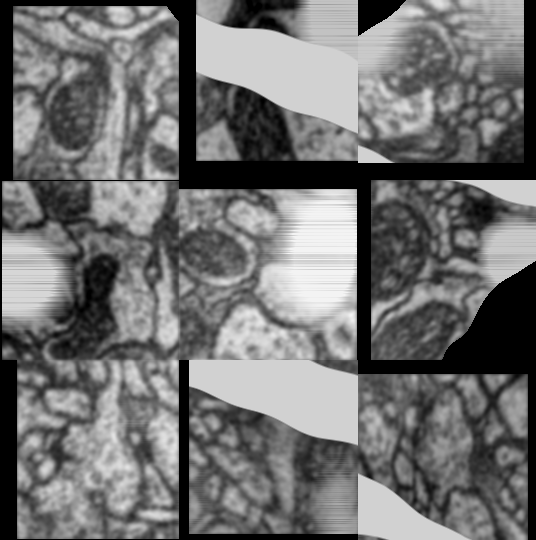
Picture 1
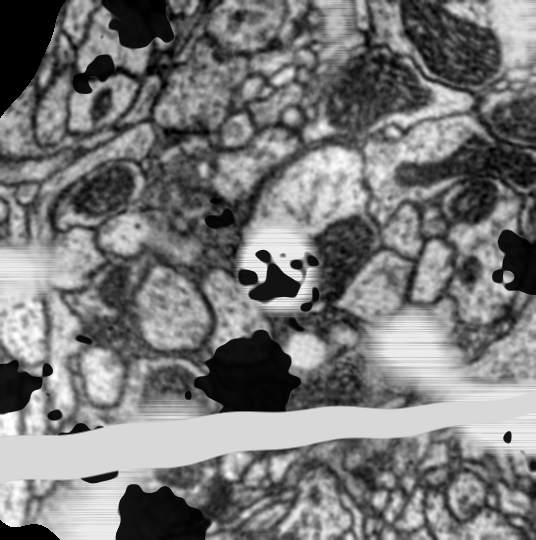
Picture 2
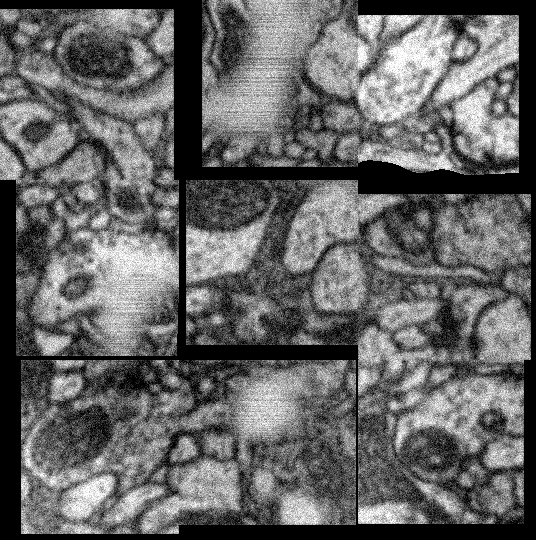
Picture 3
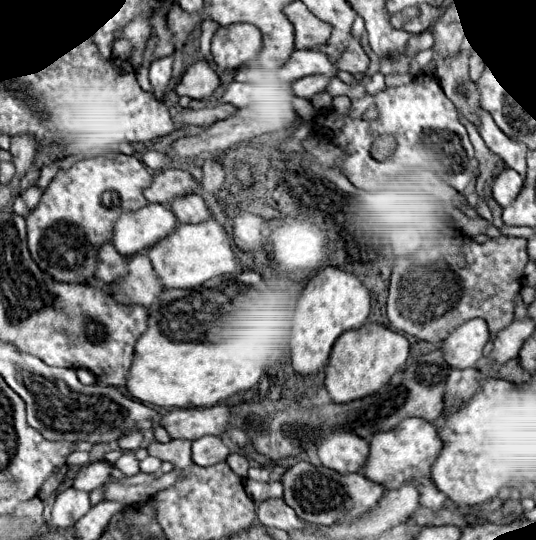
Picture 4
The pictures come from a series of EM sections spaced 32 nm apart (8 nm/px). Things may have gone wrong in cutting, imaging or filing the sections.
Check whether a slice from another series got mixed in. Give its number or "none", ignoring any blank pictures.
none

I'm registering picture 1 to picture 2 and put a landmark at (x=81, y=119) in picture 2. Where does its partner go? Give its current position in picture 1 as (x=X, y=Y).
(x=162, y=128)

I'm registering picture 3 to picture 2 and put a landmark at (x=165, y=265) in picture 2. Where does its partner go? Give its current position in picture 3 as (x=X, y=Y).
(x=313, y=303)

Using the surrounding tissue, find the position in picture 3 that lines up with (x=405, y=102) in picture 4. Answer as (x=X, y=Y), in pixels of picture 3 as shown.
(x=125, y=248)

